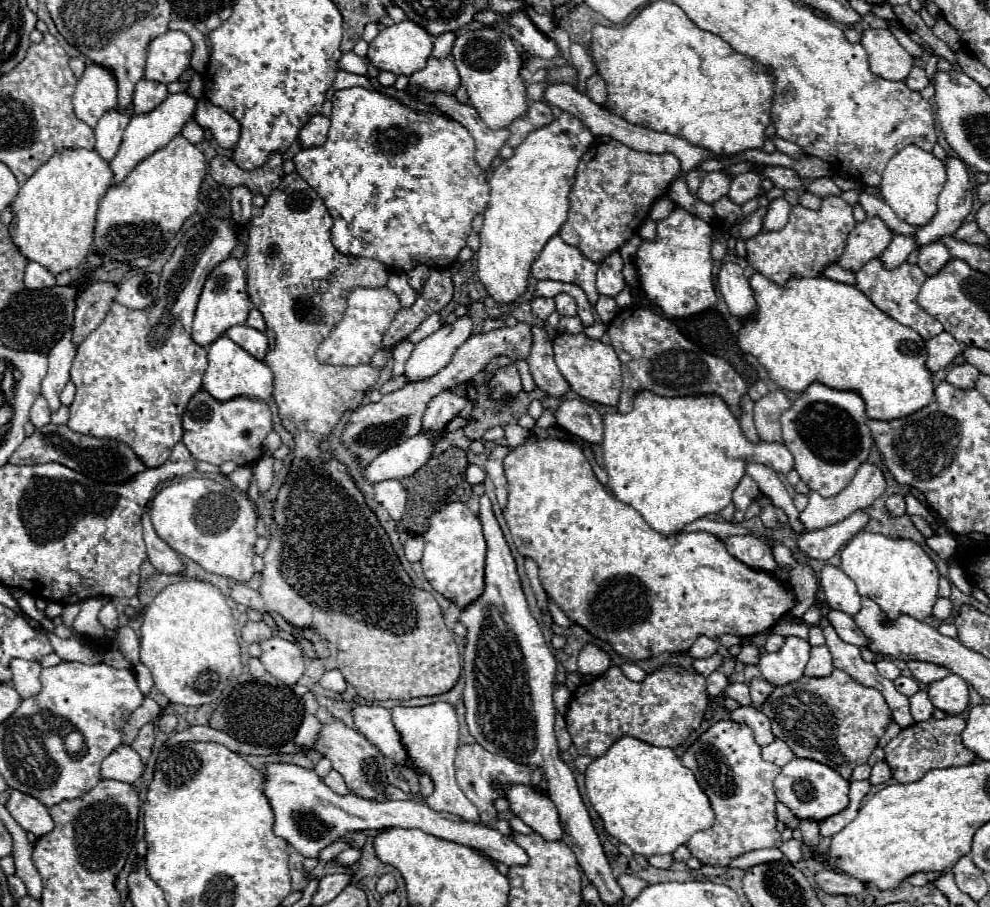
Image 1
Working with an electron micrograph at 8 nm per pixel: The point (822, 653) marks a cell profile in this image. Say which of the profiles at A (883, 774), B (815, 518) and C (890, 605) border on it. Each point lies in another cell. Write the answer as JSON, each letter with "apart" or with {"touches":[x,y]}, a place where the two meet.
{"A":"apart","B":"apart","C":"apart"}

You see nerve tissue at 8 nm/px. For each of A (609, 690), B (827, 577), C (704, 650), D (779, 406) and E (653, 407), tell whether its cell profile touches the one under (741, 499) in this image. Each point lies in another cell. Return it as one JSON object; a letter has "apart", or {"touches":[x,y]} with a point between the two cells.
{"A":"apart","B":"apart","C":"apart","D":"apart","E":{"touches":[736,487]}}

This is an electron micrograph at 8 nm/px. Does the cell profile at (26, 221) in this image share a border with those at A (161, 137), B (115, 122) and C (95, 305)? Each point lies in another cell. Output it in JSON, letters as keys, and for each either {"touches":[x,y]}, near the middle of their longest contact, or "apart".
{"A":{"touches":[112,173]},"B":{"touches":[100,156]},"C":"apart"}

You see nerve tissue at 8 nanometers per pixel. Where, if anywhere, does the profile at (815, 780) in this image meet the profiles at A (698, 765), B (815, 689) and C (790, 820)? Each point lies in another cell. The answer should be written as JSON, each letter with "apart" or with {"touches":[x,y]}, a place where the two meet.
{"A":{"touches":[773,785]},"B":{"touches":[826,765]},"C":{"touches":[789,809]}}

